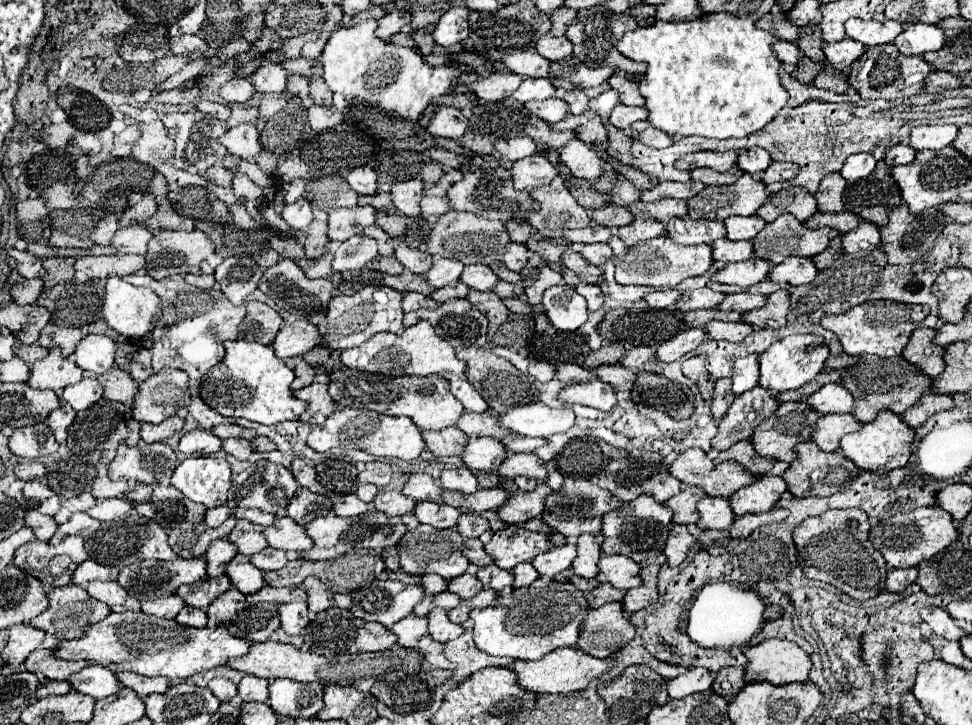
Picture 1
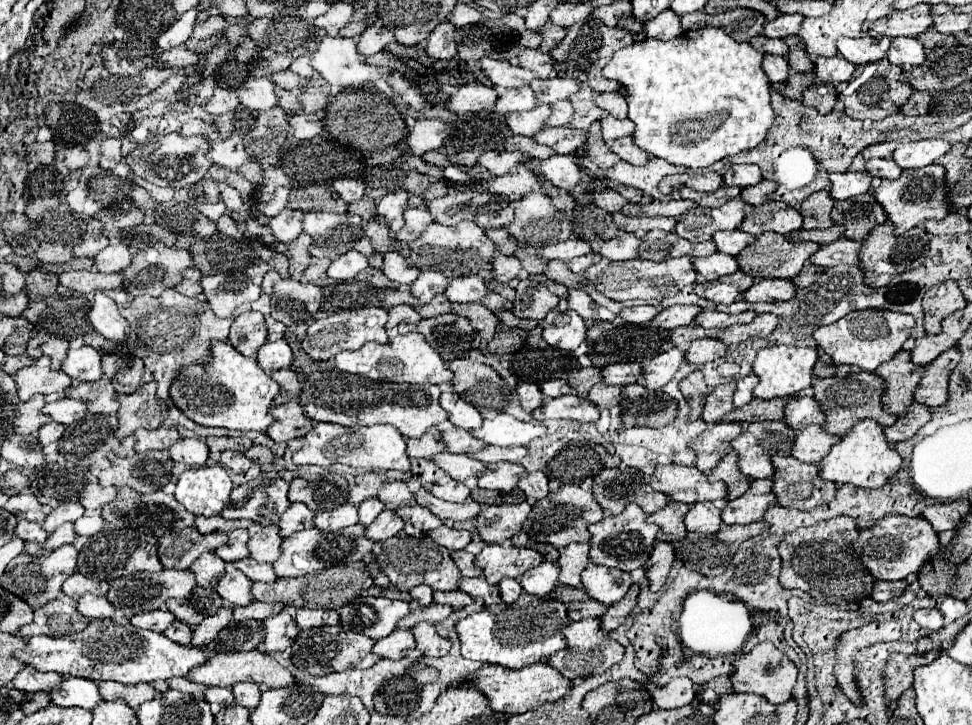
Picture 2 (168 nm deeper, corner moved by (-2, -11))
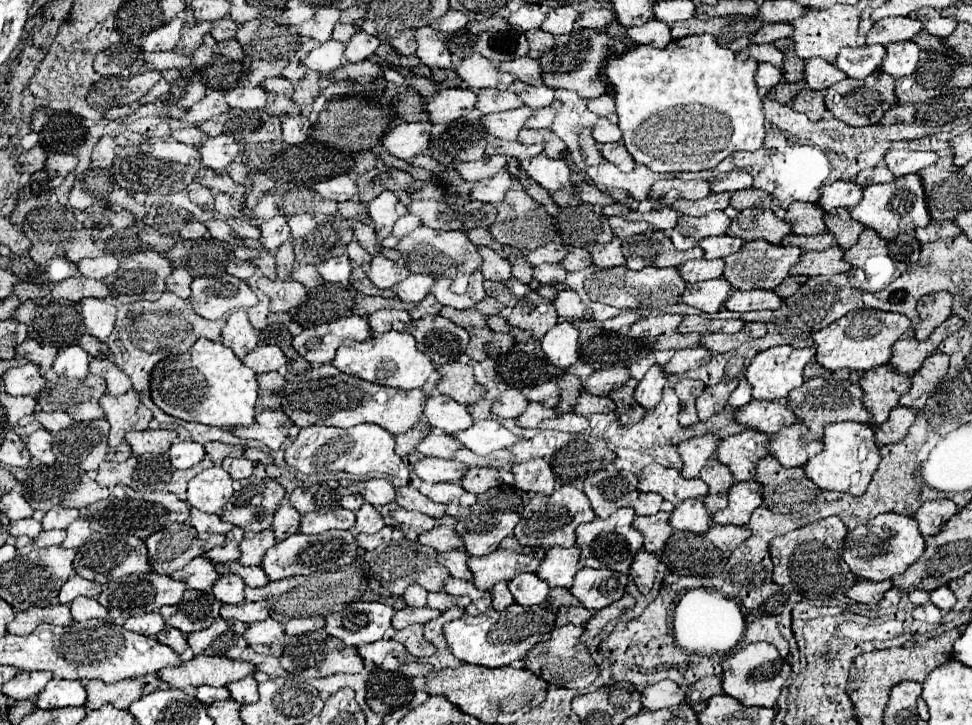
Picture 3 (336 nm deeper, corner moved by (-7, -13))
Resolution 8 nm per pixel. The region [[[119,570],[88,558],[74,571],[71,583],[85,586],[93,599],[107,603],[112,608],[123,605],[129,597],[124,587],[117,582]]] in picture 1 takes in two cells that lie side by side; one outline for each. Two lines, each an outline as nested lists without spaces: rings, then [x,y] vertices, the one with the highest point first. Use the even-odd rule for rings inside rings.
[[[88,558],[74,571],[71,583],[85,586],[88,582],[95,580],[117,581],[119,570],[119,568],[103,565],[92,558]]]
[[[95,580],[85,585],[85,590],[93,599],[98,599],[107,603],[110,608],[115,605],[123,605],[129,597],[124,587],[120,586],[117,581]]]

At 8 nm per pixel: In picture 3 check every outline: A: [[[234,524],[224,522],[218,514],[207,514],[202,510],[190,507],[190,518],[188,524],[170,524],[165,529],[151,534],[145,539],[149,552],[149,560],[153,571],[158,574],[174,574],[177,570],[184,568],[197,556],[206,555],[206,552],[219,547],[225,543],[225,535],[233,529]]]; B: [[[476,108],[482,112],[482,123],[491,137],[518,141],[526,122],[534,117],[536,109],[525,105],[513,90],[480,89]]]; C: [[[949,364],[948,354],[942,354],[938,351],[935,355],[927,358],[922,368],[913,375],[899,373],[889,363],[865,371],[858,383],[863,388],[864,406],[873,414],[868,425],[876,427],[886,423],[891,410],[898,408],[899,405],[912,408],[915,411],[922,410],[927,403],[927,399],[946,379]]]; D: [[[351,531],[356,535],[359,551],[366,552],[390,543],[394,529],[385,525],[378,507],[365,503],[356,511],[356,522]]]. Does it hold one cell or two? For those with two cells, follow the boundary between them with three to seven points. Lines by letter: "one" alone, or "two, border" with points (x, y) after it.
A: two, border (188, 524), (203, 538), (211, 533), (222, 533), (224, 535)
B: two, border (526, 105), (504, 110), (483, 115)
C: two, border (912, 375), (910, 387), (899, 398), (899, 404)
D: two, border (385, 526), (376, 532), (359, 532), (355, 534)

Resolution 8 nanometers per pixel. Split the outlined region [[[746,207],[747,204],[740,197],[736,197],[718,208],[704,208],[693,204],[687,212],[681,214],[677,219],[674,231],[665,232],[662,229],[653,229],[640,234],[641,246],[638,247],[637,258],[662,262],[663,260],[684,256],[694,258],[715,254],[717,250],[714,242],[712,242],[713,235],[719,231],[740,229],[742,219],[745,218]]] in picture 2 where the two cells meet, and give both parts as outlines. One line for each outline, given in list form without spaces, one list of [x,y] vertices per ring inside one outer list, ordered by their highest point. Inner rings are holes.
[[[736,197],[718,208],[704,208],[693,204],[676,221],[674,233],[689,242],[711,240],[719,231],[740,229],[747,204]]]
[[[653,229],[640,234],[641,246],[638,247],[637,258],[650,260],[652,262],[662,262],[671,258],[688,256],[706,257],[716,253],[714,242],[694,243],[678,237],[678,234],[665,232],[662,229]]]

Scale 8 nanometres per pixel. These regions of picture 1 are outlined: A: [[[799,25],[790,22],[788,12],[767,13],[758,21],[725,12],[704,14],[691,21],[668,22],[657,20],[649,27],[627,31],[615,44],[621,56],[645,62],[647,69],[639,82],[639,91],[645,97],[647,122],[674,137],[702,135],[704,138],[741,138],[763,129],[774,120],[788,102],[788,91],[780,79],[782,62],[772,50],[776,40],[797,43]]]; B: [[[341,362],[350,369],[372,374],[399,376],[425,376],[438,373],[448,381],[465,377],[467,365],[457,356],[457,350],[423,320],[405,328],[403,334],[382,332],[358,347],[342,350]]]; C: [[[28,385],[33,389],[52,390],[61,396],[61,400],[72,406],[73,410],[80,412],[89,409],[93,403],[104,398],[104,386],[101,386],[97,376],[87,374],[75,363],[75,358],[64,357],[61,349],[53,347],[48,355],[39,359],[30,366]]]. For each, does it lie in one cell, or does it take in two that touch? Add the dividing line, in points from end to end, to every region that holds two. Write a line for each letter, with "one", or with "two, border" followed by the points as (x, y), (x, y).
A: two, border (755, 22), (756, 26), (760, 29), (768, 30), (777, 39)
B: one
C: two, border (86, 373), (79, 381), (69, 384), (60, 394)

